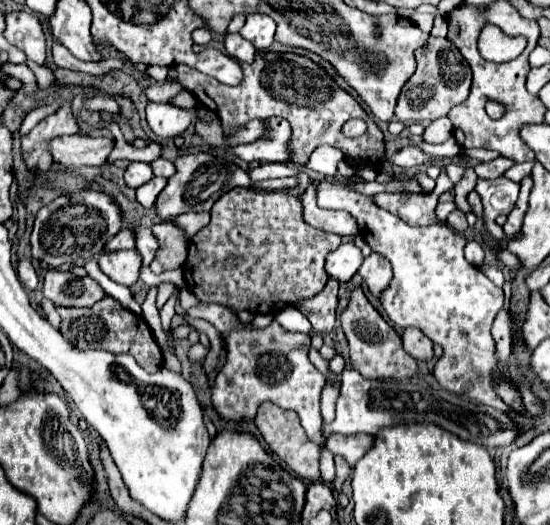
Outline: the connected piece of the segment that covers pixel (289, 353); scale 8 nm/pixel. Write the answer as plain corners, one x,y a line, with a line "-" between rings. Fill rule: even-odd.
209,303
187,309
187,315
207,319
225,339
227,361
217,373
211,393
213,405
223,419
253,419
263,401
273,401
283,409
297,411
307,437
317,445
325,445
323,419
319,413
319,393
325,379
309,361
309,335
289,333
277,321
259,331
249,329
229,309

